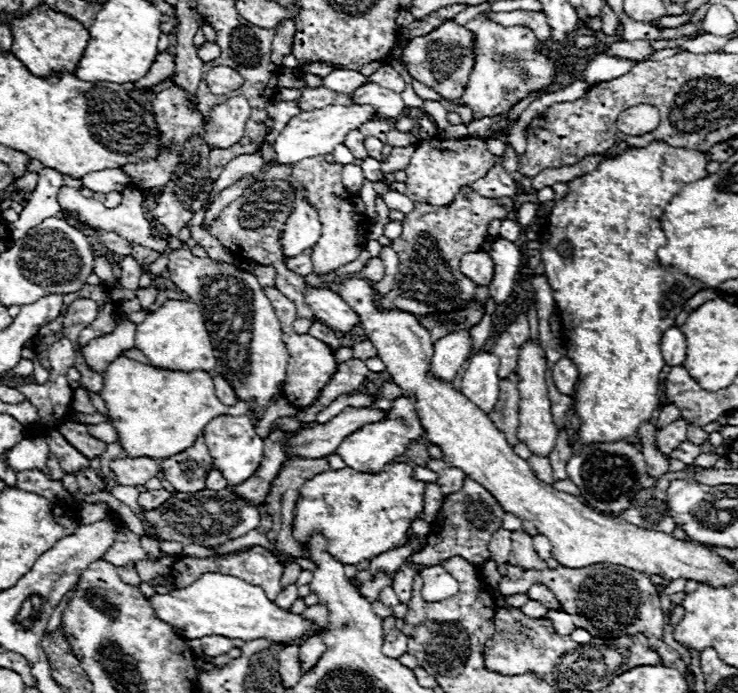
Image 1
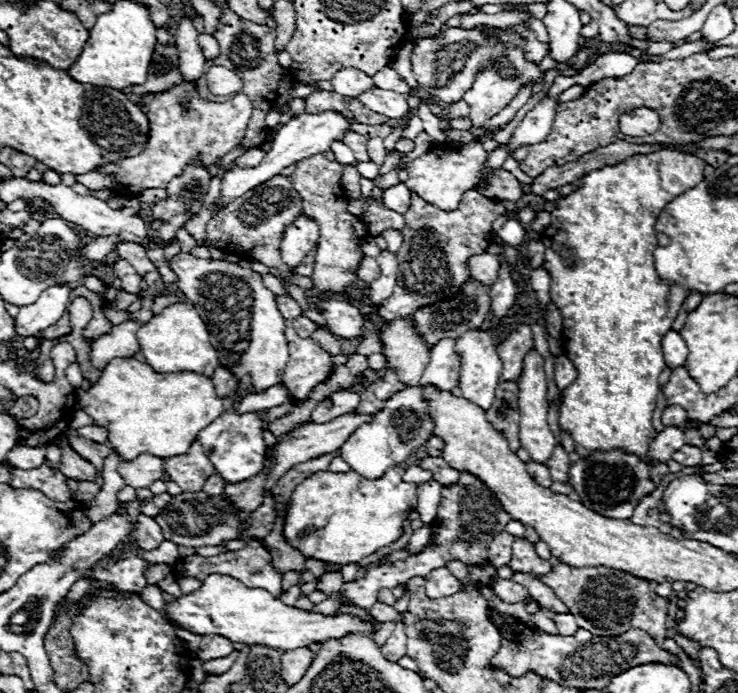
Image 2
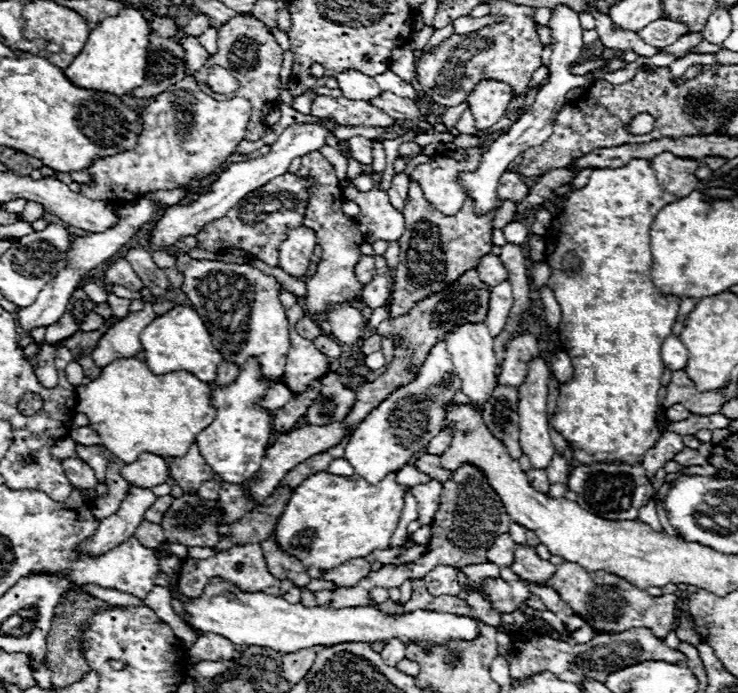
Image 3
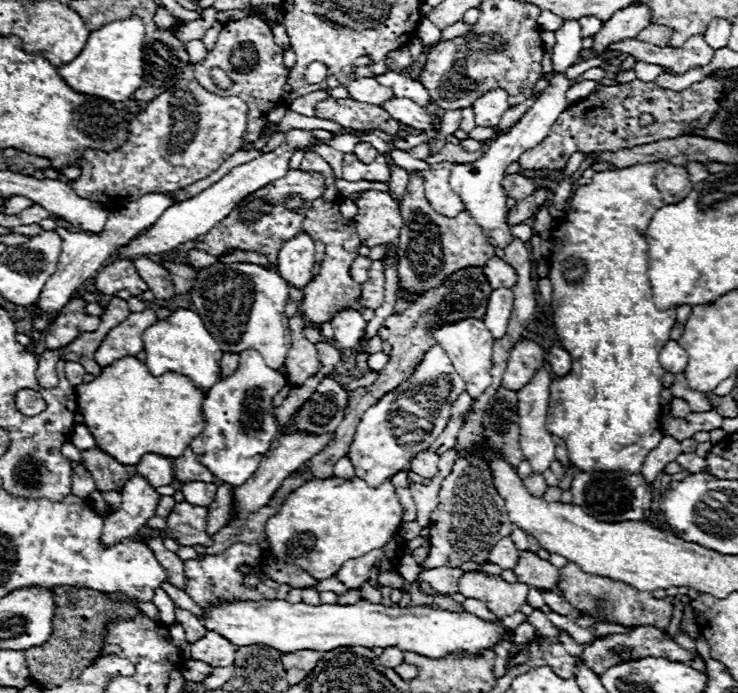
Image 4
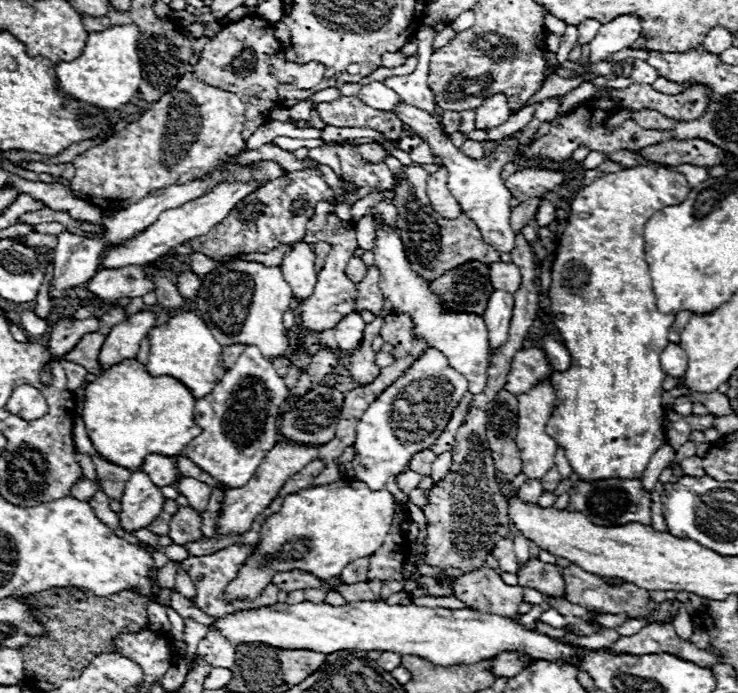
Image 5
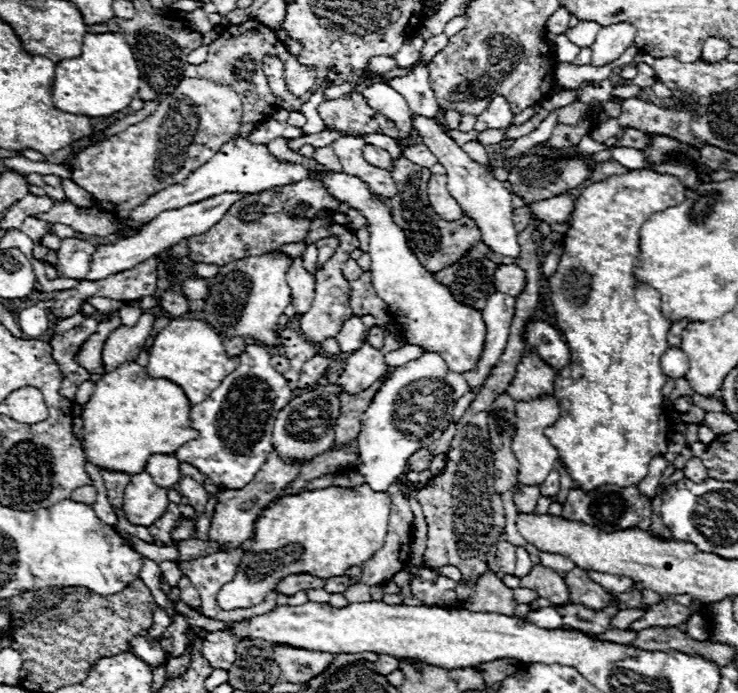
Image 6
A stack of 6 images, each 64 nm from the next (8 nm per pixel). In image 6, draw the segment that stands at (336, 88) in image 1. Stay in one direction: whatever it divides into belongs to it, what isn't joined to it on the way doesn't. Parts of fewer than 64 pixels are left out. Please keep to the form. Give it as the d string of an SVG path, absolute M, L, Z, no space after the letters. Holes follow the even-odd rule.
M374 84L374 86L368 86L362 94L374 112L386 116L388 120L392 120L396 124L396 128L400 132L398 140L410 140L412 132L414 132L414 144L422 142L412 126L412 110L408 108L406 100L392 86Z

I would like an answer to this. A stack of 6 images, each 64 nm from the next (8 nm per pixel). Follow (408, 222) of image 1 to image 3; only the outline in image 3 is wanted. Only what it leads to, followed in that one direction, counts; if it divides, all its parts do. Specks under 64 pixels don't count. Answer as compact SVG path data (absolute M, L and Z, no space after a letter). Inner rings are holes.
M412 180L402 216L406 220L406 228L398 240L400 264L396 268L396 290L392 294L390 316L402 316L412 308L412 304L416 304L416 300L422 300L432 292L440 292L440 288L448 288L460 272L476 268L480 258L492 250L492 218L478 218L474 214L472 200L466 200L456 216L444 216L426 202L422 188Z

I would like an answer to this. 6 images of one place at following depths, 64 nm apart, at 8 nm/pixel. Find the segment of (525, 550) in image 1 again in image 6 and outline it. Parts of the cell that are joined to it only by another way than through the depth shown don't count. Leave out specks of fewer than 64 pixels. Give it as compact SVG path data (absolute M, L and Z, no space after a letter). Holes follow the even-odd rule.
M540 564L534 566L532 572L520 580L520 586L534 590L540 598L550 600L550 604L554 606L568 604L568 586L552 568L544 568Z

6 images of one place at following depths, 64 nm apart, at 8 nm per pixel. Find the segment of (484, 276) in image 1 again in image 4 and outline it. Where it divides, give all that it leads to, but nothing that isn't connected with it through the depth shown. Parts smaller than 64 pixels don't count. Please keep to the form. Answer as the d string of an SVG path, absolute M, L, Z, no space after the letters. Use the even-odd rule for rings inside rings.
M500 258L488 260L488 264L484 264L484 274L488 276L492 288L512 288L512 284L516 284L514 268Z

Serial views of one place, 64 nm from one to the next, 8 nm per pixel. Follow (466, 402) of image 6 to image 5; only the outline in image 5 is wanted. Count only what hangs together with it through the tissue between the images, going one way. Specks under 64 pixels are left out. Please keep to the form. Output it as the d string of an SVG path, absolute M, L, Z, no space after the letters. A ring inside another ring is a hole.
M374 218L374 220L376 220L376 240L374 240L372 252L374 252L374 266L380 270L378 286L382 296L392 302L396 314L404 314L404 312L410 314L414 322L412 332L418 338L424 338L428 342L428 348L440 350L448 358L448 364L468 378L470 394L480 394L484 390L486 376L488 376L486 370L490 366L488 330L482 316L470 314L470 312L452 312L444 308L440 294L430 290L430 282L420 278L410 268L398 230L386 226L382 218Z

